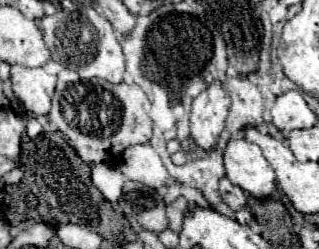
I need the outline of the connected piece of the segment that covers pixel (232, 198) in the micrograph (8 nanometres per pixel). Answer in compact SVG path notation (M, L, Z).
M221 178L221 182L219 182L219 194L221 194L223 202L229 204L231 210L245 208L245 204L247 204L247 196L245 196L245 192L243 192L239 186L231 184L227 178Z

